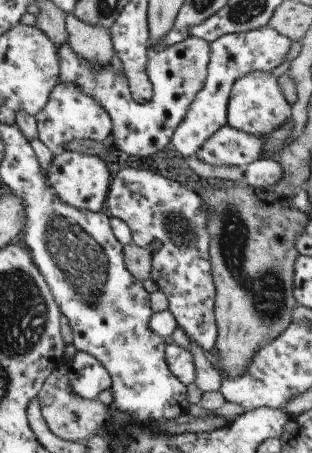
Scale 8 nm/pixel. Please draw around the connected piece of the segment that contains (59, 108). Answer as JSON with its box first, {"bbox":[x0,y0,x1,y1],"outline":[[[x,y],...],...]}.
{"bbox":[35,83,111,156],"outline":[[[60,83],[52,89],[46,106],[35,116],[37,122],[37,137],[44,142],[55,156],[65,150],[65,144],[71,140],[95,140],[102,143],[111,133],[110,115],[91,97],[86,96],[75,84]]]}

